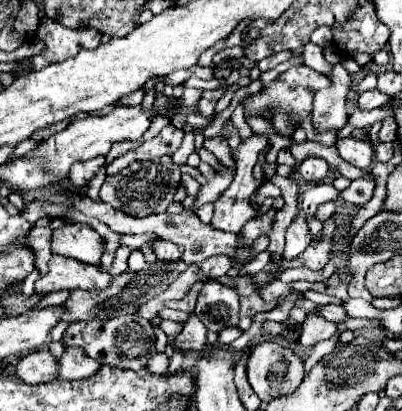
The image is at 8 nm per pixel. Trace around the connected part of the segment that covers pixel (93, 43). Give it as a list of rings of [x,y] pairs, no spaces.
[[[44,17],[36,29],[36,39],[44,43],[42,55],[50,63],[66,61],[82,49],[94,49],[100,45],[100,31],[92,28],[70,29],[62,27],[54,19]]]

